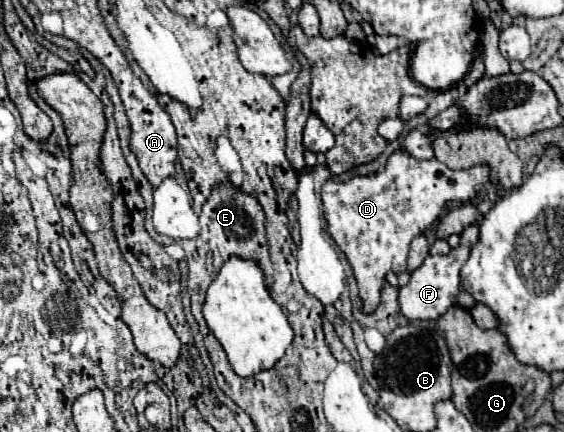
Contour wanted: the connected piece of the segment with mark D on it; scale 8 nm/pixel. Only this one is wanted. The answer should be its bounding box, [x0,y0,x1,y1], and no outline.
[322,152,490,312]

